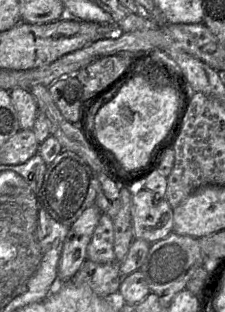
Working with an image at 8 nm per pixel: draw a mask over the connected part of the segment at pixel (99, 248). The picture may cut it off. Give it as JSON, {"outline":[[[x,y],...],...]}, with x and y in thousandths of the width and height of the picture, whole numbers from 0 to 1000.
{"outline":[[[449,686],[409,766],[387,792],[387,830],[444,846],[516,840],[507,811],[507,718],[471,686]]]}

